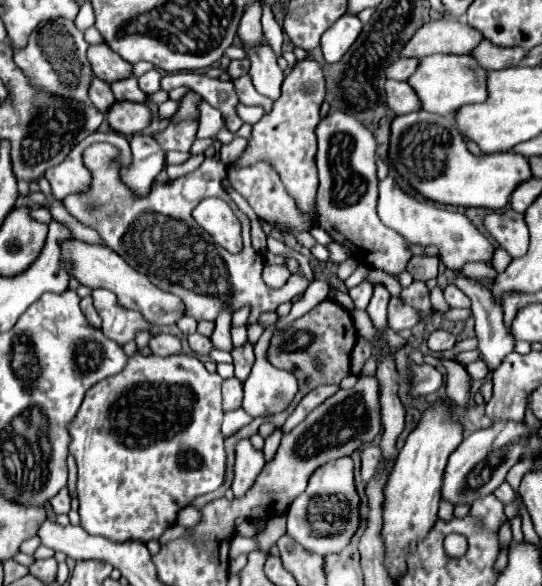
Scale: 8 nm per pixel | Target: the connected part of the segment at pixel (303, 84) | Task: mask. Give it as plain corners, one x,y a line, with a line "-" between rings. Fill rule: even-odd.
310,57
298,59
294,69
290,71
290,75
282,83
282,95
274,103
274,109
254,125
252,139
250,139
244,155
236,161
236,165
240,165
240,167
253,165
256,161
270,163
274,167
274,171
278,171
280,181
284,183
288,193
298,201
298,207
302,209
302,213
310,213
314,223
316,223
316,219
314,219
314,197
316,197
316,189
318,189
318,175
316,175
316,165
314,165
314,153
316,153
314,129
320,121
320,105
324,101
324,95
326,95
326,83
324,83
322,65
314,59
310,59

